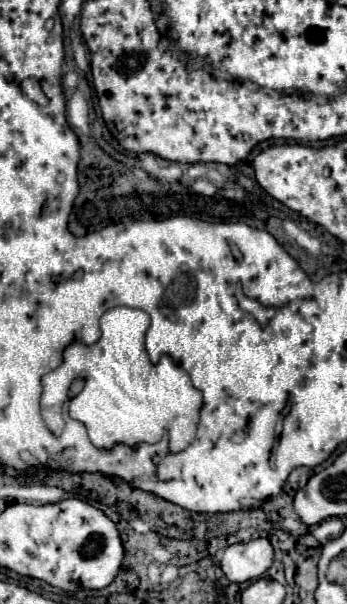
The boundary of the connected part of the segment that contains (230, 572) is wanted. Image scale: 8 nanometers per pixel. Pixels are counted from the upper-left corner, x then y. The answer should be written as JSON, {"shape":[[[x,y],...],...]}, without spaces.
{"shape":[[[268,538],[232,544],[224,550],[222,572],[230,582],[248,582],[260,578],[274,562],[274,550]]]}

